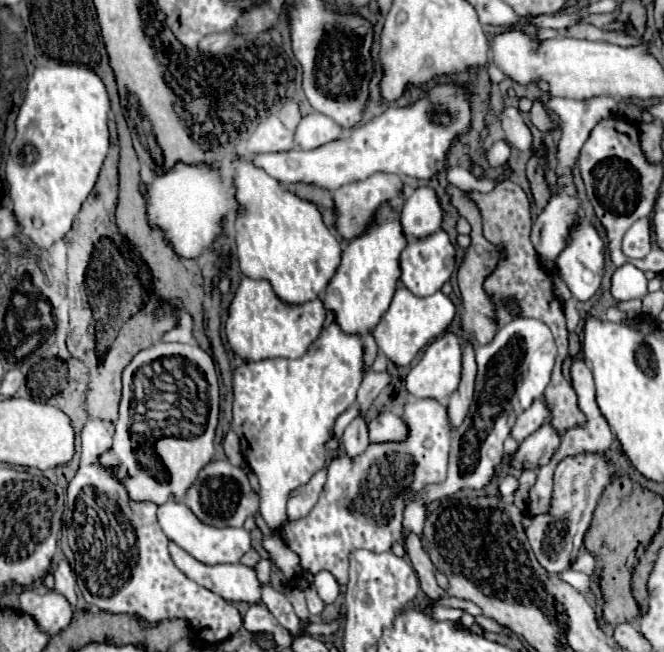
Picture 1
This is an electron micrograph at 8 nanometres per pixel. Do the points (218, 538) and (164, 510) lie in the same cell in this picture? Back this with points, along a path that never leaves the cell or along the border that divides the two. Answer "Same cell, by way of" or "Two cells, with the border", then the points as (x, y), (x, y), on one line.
Same cell, by way of (197, 534)

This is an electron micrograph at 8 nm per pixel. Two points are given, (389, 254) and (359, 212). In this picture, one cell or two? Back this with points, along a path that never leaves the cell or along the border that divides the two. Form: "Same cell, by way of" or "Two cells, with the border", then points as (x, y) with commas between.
Two cells, with the border (347, 242), (353, 239), (354, 236), (365, 232), (366, 224), (370, 223), (370, 216), (373, 216), (379, 205), (385, 201)

